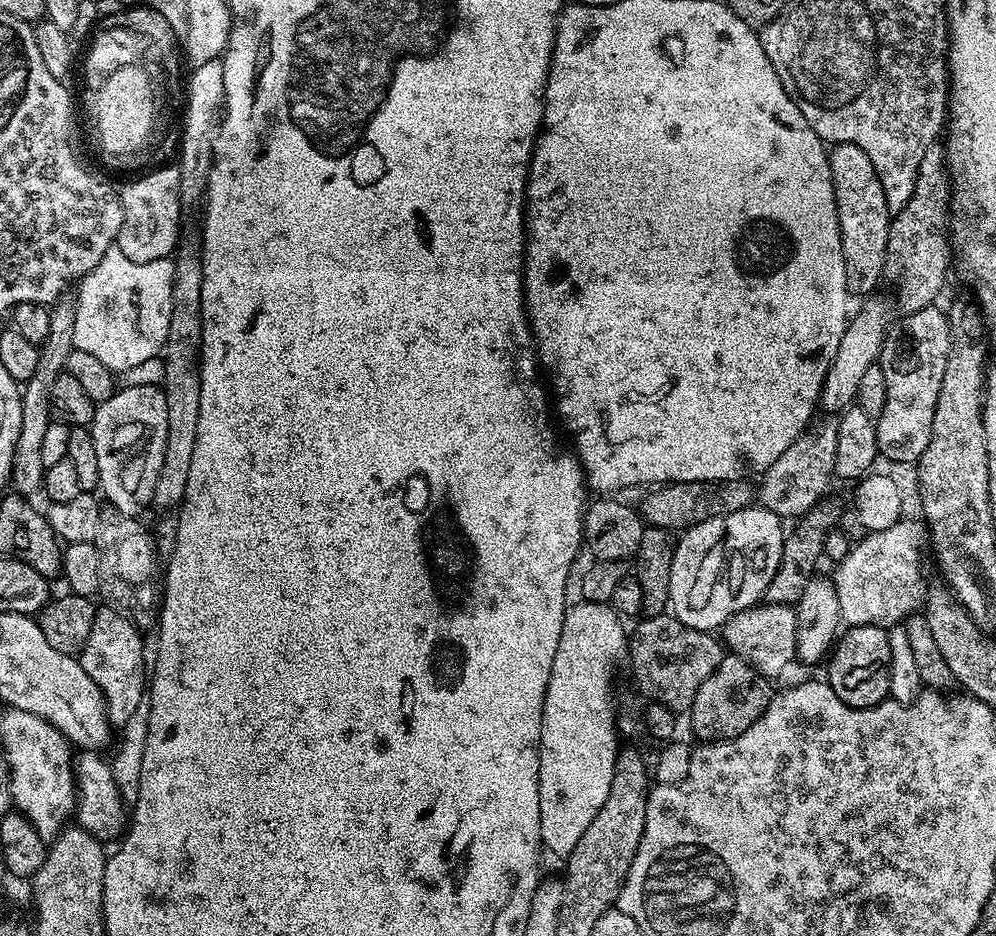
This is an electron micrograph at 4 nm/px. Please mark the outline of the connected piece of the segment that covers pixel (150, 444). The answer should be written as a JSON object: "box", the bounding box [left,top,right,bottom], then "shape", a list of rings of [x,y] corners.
{"box":[90,384,168,517],"shape":[[[129,384],[121,387],[112,393],[110,399],[101,400],[95,405],[90,431],[94,438],[94,451],[98,453],[98,488],[101,493],[104,491],[103,499],[122,514],[139,517],[140,511],[152,504],[154,482],[158,482],[166,450],[168,407],[163,387],[154,384]]]}

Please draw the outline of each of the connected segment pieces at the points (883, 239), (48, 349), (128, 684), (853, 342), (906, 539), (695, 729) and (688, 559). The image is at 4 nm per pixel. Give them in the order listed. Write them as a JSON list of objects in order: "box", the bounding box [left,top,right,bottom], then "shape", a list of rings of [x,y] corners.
[{"box":[828,144,893,293],"shape":[[[853,144],[835,145],[828,153],[830,174],[834,178],[834,198],[838,206],[838,226],[842,234],[842,254],[846,258],[846,286],[868,288],[872,293],[885,279],[884,263],[888,255],[888,235],[893,213],[886,206],[886,194],[882,194],[882,182],[878,170],[870,163],[870,157]]]},{"box":[11,298,76,496],"shape":[[[61,298],[49,309],[50,329],[47,338],[40,346],[40,360],[34,372],[34,377],[25,381],[21,400],[22,425],[18,434],[18,443],[15,447],[14,466],[11,470],[11,487],[19,495],[31,496],[43,487],[44,467],[42,466],[43,437],[46,428],[52,422],[50,394],[55,380],[65,371],[69,355],[72,352],[74,338],[74,318],[76,317],[76,304],[73,299]]]},{"box":[78,606,146,729],"shape":[[[104,606],[99,609],[94,618],[94,626],[90,630],[90,638],[86,638],[86,646],[80,651],[78,663],[90,678],[98,686],[98,690],[104,696],[104,705],[108,707],[108,722],[113,729],[123,729],[126,722],[134,715],[138,701],[146,690],[146,664],[144,668],[144,640],[140,637],[141,629],[123,611],[111,606]]]},{"box":[819,298,892,414],"shape":[[[868,298],[863,301],[860,313],[849,319],[846,330],[842,334],[842,342],[838,342],[838,354],[832,360],[830,370],[824,379],[820,391],[819,407],[825,413],[836,414],[849,407],[858,394],[858,386],[866,374],[866,370],[880,359],[880,351],[884,349],[884,339],[887,338],[892,320],[892,304],[888,300],[874,300]]]},{"box":[830,518,926,626],"shape":[[[901,518],[889,529],[868,532],[835,565],[836,573],[831,573],[830,579],[838,594],[840,619],[845,625],[900,626],[923,605],[926,528],[917,520]]]},{"box":[690,655,774,741],"shape":[[[725,655],[718,670],[714,670],[714,674],[710,674],[710,678],[698,686],[698,694],[690,709],[692,732],[697,736],[697,741],[733,740],[742,734],[742,730],[750,730],[750,726],[762,718],[766,706],[773,698],[774,688],[768,684],[771,684],[769,677],[761,674],[743,658]]]},{"box":[670,506,786,633],"shape":[[[753,506],[743,508],[734,514],[715,516],[706,522],[694,525],[679,537],[674,562],[670,566],[670,601],[671,615],[681,620],[694,630],[715,633],[723,629],[733,612],[754,608],[764,600],[766,586],[778,570],[782,558],[782,546],[786,535],[781,517],[775,516],[769,508]]]}]

